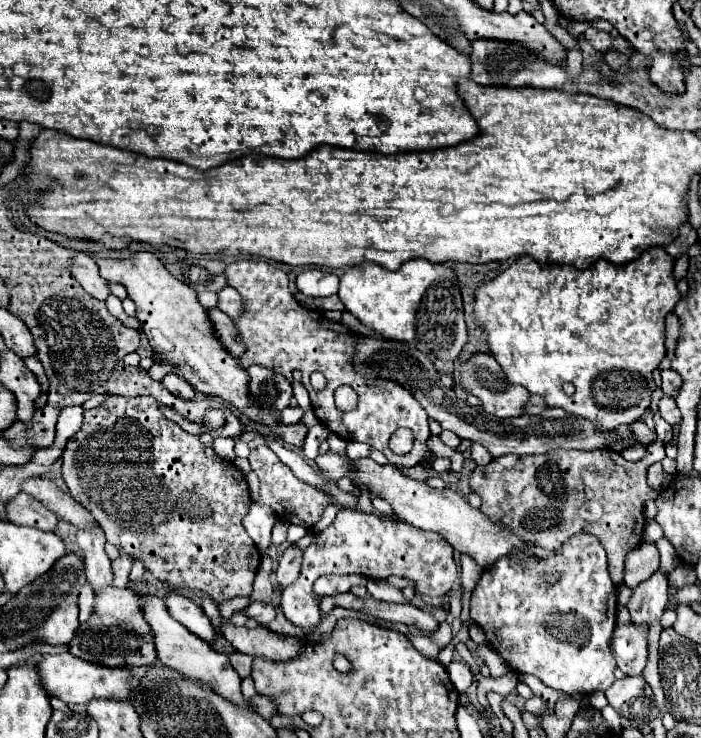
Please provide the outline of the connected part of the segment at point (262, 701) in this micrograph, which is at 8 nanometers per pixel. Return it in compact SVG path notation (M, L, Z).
M256 695L250 705L264 717L264 719L270 719L274 715L278 715L278 709L276 709L276 703L272 699L268 699L266 695Z

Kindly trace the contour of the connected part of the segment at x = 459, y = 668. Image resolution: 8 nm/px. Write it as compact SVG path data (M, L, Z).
M452 661L446 667L446 671L448 671L450 681L456 687L456 691L458 693L466 693L466 689L472 685L472 673L470 673L470 669L464 663L460 663L460 661Z

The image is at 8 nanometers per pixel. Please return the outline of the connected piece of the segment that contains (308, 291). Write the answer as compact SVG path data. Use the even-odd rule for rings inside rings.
M308 269L298 275L296 285L298 285L300 293L304 293L308 297L328 297L338 291L338 277L328 271Z

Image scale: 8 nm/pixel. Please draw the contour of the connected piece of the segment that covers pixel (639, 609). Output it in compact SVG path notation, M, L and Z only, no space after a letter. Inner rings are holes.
M656 571L650 579L640 583L634 589L634 595L628 603L628 611L632 615L632 623L652 627L662 619L668 607L668 577Z

